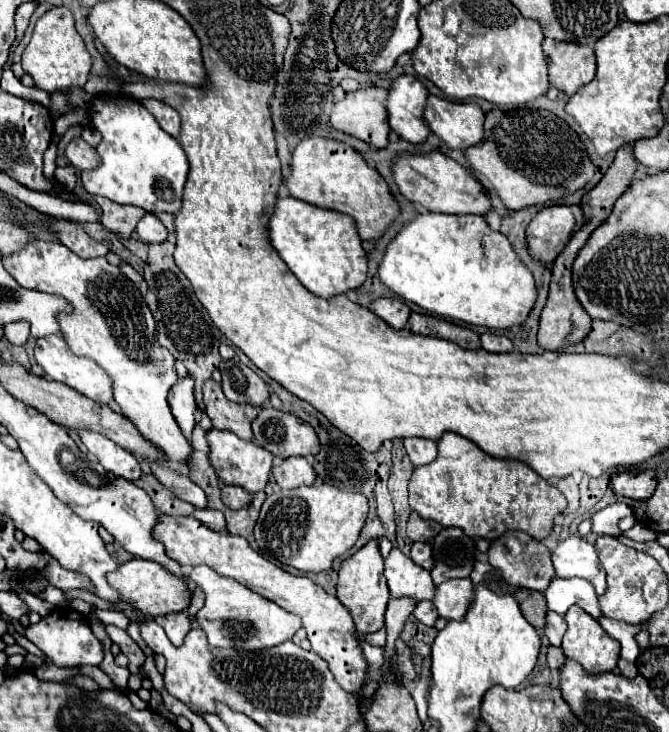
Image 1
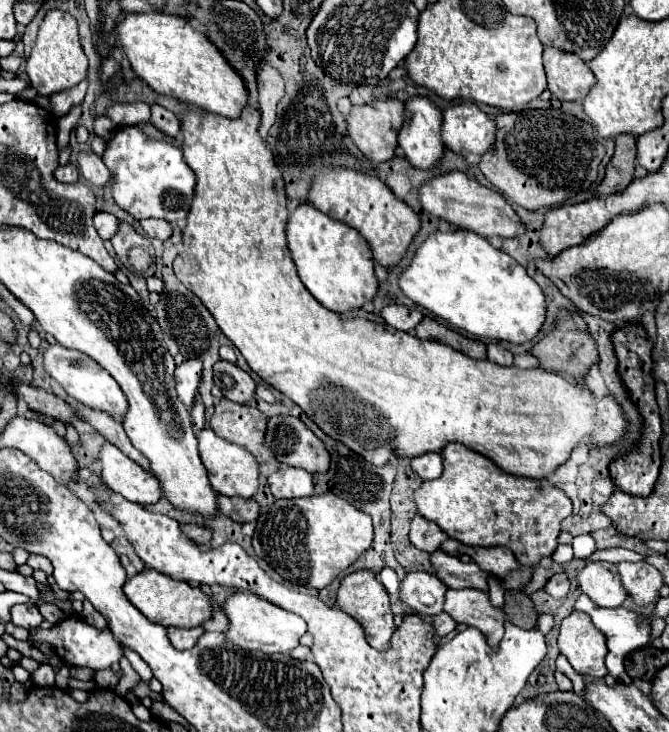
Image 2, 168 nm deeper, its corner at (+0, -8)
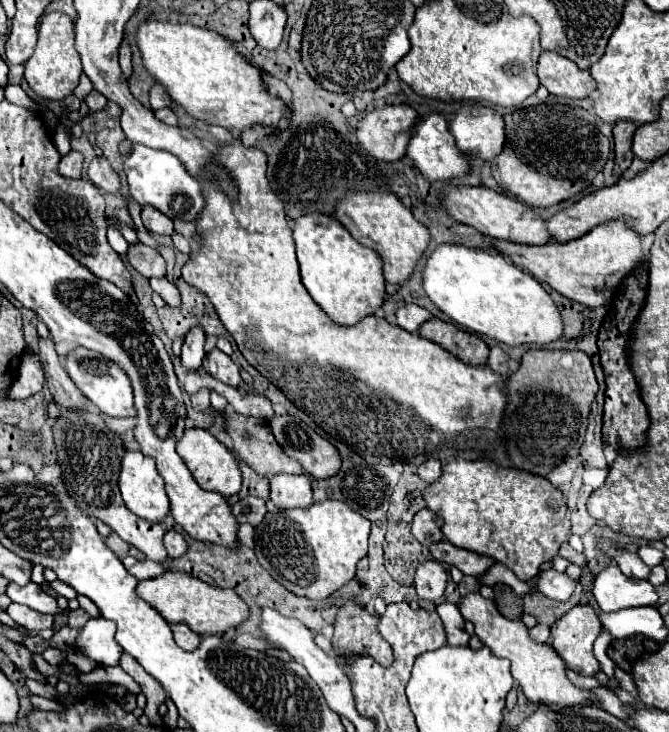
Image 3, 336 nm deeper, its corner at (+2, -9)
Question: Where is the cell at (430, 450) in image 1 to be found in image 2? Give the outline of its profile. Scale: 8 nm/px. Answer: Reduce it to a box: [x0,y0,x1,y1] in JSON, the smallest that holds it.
[411,453,443,479]

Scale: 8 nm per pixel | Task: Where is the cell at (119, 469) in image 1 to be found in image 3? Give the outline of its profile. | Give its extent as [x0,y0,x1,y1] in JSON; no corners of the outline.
[119,452,169,522]

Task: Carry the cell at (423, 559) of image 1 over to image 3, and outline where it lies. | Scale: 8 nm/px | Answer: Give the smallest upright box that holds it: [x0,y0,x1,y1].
[535,570,577,602]

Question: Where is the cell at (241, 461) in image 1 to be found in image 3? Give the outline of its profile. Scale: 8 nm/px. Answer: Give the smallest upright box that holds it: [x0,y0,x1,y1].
[177,428,241,498]

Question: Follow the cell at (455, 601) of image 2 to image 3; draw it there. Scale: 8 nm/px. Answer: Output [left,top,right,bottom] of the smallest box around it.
[459,594,599,710]

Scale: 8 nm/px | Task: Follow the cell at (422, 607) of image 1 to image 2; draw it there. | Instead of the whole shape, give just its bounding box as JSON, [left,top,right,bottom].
[431,613,455,635]

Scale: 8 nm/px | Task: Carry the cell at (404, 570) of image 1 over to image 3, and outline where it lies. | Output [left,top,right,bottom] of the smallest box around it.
[415,560,447,600]

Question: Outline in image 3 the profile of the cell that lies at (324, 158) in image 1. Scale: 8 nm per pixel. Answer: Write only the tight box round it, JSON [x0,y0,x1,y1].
[335,192,429,284]

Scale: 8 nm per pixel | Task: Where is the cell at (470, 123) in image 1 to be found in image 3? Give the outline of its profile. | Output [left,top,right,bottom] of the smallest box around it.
[449,104,505,162]

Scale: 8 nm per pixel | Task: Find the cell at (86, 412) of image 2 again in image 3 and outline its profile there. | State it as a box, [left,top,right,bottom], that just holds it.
[39,338,87,408]

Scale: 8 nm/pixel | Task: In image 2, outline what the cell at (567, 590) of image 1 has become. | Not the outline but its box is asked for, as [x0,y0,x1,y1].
[573,593,651,685]

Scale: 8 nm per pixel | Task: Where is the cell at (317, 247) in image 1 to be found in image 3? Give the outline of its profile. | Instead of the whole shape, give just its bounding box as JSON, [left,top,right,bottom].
[293,214,385,326]

